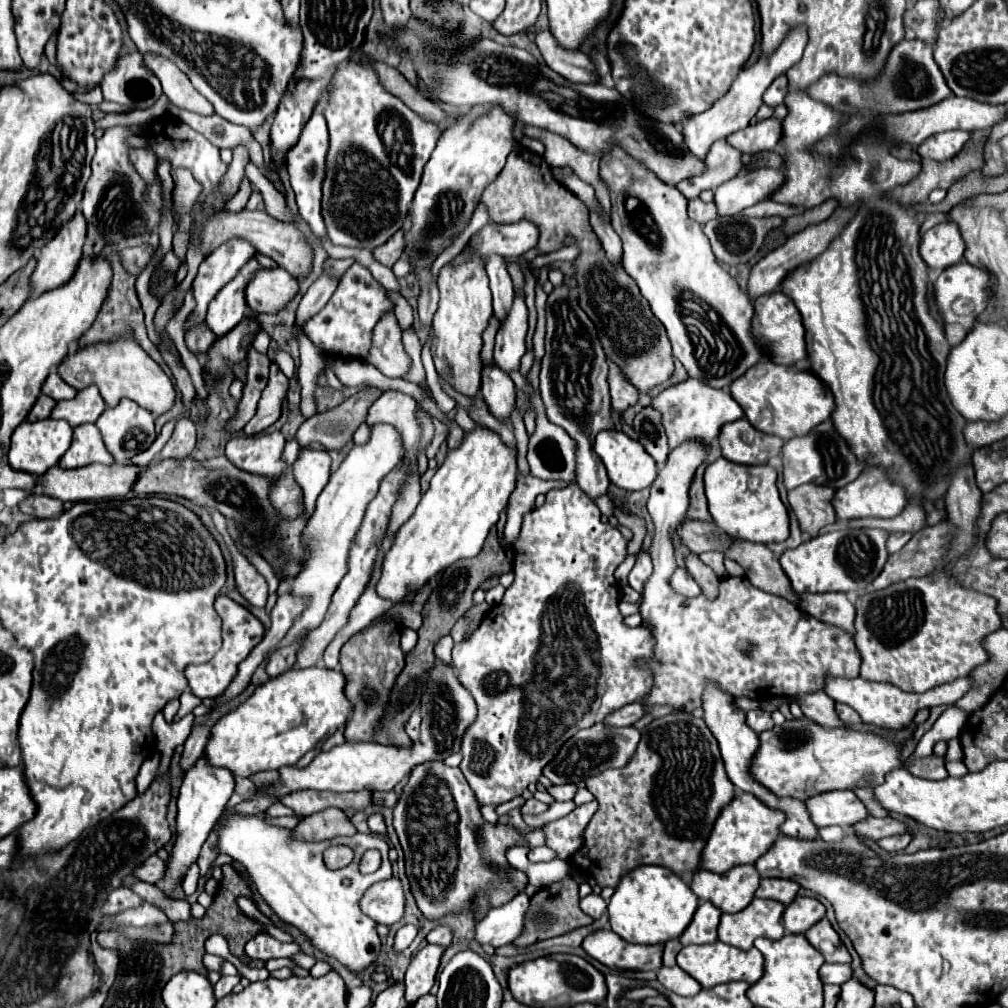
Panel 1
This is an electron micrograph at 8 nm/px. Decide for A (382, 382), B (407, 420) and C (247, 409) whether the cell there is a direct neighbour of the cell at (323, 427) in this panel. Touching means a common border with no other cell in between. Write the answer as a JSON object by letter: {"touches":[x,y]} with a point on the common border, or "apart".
{"A":{"touches":[371,386]},"B":{"touches":[371,404]},"C":"apart"}

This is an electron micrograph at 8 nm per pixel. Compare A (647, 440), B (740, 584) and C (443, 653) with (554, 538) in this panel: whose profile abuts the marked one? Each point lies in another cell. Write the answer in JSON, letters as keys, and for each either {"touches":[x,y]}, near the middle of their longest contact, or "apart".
{"A":"apart","B":{"touches":[651,661]},"C":{"touches":[451,652]}}

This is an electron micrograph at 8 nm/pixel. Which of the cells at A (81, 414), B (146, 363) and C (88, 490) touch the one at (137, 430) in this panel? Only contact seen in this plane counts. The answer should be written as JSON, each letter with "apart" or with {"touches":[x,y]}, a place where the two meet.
{"A":{"touches":[100,415]},"B":{"touches":[136,404]},"C":{"touches":[122,462]}}

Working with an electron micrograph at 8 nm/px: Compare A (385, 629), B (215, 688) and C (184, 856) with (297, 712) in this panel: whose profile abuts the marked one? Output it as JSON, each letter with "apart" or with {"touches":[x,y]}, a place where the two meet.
{"A":{"touches":[346,696]},"B":"apart","C":{"touches":[216,765]}}

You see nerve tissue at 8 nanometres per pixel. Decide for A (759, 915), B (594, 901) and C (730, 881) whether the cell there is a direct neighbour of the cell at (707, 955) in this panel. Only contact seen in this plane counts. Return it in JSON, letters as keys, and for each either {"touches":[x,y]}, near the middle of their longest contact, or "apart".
{"A":{"touches":[734,946]},"B":"apart","C":"apart"}

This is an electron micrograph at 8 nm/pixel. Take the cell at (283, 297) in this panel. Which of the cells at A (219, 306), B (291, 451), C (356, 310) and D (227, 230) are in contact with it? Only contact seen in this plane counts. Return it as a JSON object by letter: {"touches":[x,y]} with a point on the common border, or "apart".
{"A":{"touches":[246,285]},"B":"apart","C":"apart","D":{"touches":[288,272]}}

